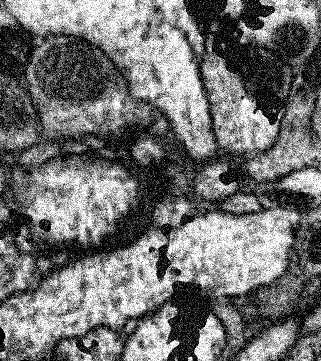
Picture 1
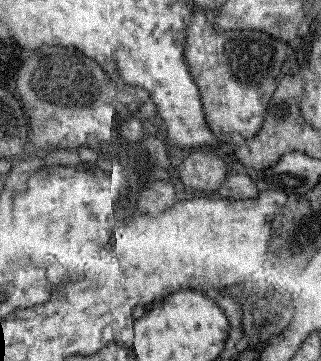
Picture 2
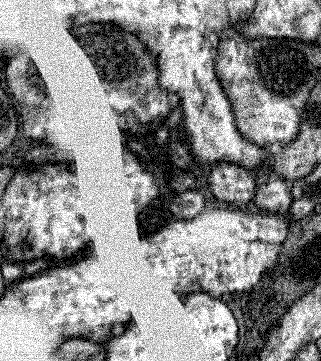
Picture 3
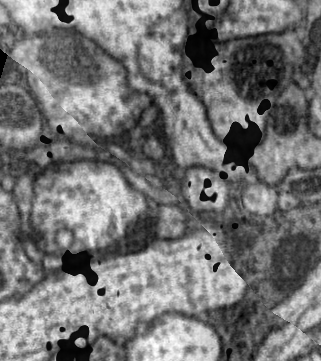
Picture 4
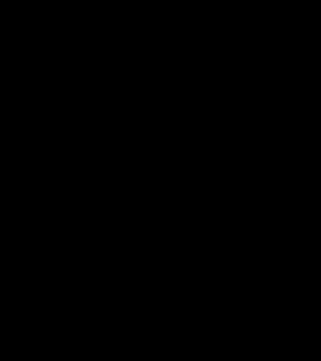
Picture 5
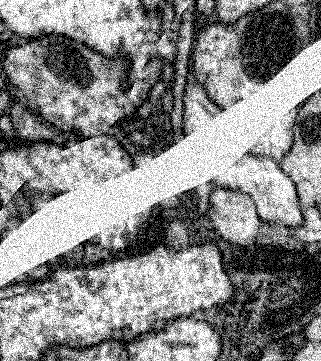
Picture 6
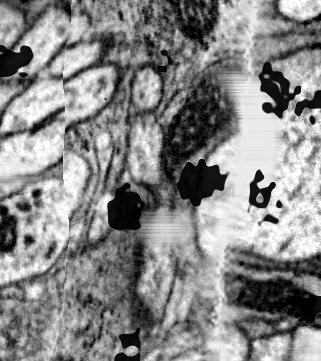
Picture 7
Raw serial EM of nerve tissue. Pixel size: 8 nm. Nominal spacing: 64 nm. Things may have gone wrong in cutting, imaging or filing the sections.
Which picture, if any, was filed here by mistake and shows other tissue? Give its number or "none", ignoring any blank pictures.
7

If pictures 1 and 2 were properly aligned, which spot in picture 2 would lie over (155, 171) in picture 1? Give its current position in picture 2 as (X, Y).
(143, 155)

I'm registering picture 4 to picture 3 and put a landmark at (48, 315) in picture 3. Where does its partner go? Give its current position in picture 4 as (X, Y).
(87, 309)

